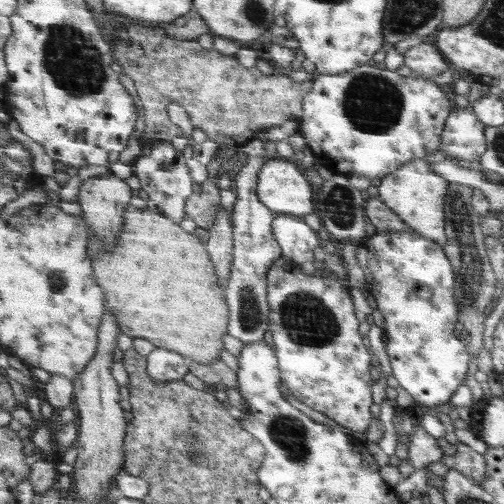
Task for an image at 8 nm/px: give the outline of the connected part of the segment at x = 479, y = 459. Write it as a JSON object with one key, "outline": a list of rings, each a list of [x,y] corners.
{"outline":[[[462,437],[457,443],[457,452],[454,456],[444,455],[440,461],[450,469],[461,472],[464,476],[471,478],[480,484],[486,472],[486,460],[482,454],[468,447]]]}

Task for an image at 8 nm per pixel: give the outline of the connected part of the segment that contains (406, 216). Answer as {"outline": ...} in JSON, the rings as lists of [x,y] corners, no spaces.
{"outline":[[[423,157],[411,160],[397,168],[392,174],[386,175],[384,179],[381,179],[378,192],[381,201],[400,216],[414,233],[437,241],[445,248],[447,236],[444,224],[444,195],[448,192],[450,185],[443,177],[430,169],[430,163],[426,161],[426,157]]]}

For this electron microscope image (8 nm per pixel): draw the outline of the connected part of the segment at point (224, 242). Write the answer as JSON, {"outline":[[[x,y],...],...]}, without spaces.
{"outline":[[[221,207],[217,223],[210,229],[209,253],[217,265],[219,283],[227,289],[235,261],[235,225],[226,209]]]}

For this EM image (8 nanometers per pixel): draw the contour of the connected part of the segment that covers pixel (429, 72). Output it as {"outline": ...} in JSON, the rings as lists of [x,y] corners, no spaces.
{"outline":[[[432,44],[414,46],[404,54],[403,60],[405,62],[404,71],[424,79],[438,76],[448,68],[441,50],[438,50],[435,44],[434,46]]]}

